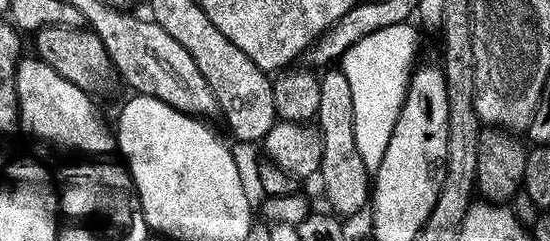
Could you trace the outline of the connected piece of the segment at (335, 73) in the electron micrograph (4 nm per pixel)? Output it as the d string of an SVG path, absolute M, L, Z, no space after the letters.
M331 67L326 70L317 81L319 102L315 112L314 124L319 130L321 147L321 163L317 174L318 180L323 180L323 193L327 196L330 212L340 218L347 219L354 213L359 213L369 205L369 170L365 167L365 161L361 159L361 151L357 151L357 135L353 131L353 95L349 91L349 79L345 79L342 68Z

